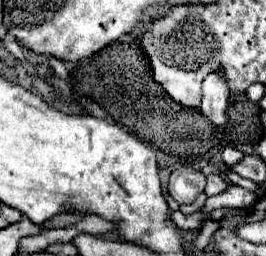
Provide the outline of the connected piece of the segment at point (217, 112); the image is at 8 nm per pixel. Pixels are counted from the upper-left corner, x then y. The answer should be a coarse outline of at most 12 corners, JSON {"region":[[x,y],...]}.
{"region":[[219,73],[203,81],[201,111],[223,127],[227,85]]}

